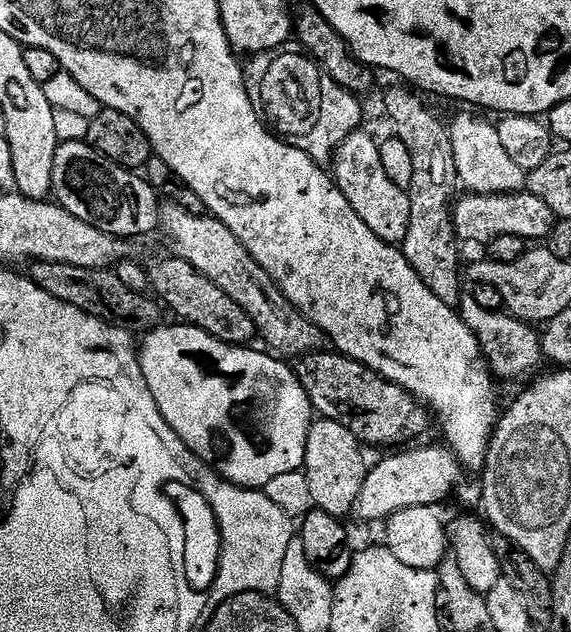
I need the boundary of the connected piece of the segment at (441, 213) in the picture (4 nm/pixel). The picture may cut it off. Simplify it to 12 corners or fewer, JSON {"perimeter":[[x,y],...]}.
{"perimeter":[[414,87],[387,92],[413,158],[401,251],[455,306],[465,280],[453,219],[451,129]]}

